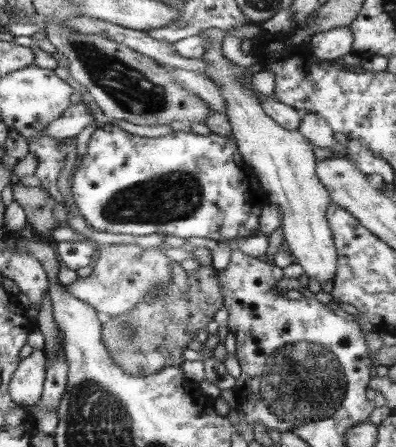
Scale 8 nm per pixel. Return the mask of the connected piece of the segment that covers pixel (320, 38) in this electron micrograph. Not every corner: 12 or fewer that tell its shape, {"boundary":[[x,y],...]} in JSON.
{"boundary":[[350,27],[323,30],[308,44],[320,60],[353,52]]}

